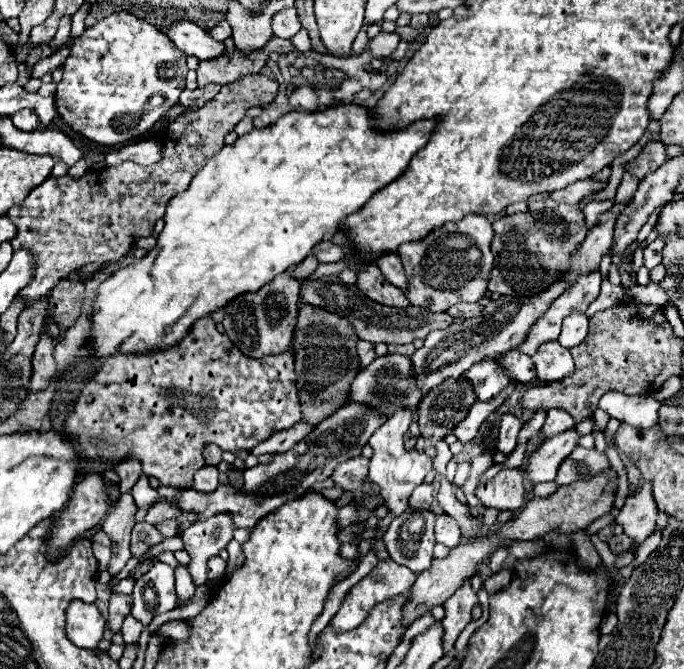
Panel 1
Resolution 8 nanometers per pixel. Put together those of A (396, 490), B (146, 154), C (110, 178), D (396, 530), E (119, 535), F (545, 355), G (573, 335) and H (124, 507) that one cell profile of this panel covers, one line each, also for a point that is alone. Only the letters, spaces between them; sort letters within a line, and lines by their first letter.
A
B
C
D
E H
F
G

